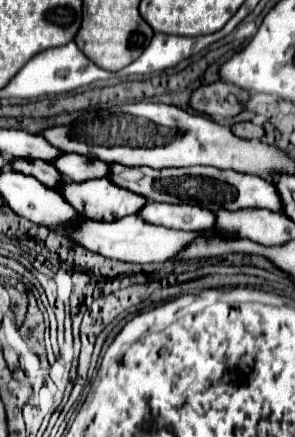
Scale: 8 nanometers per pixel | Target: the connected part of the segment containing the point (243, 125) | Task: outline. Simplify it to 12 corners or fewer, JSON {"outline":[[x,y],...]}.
{"outline":[[251,121],[236,123],[231,131],[237,137],[261,139],[263,126]]}

